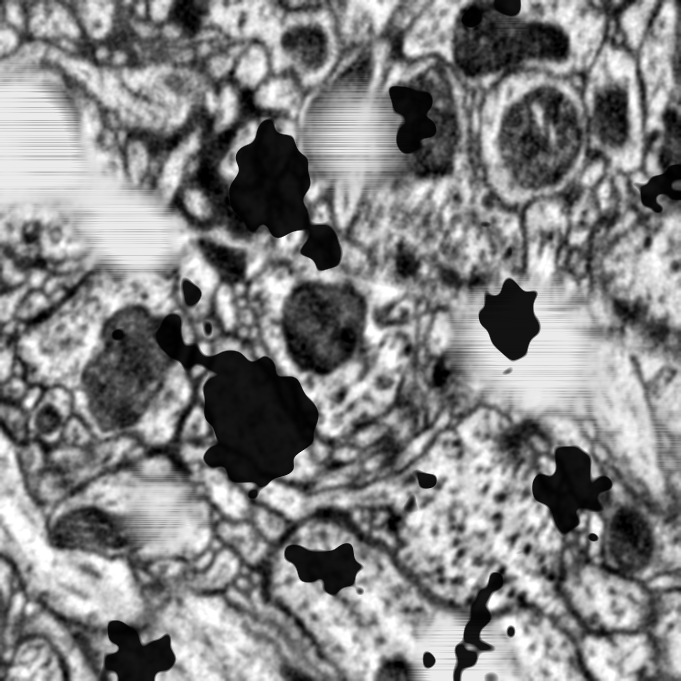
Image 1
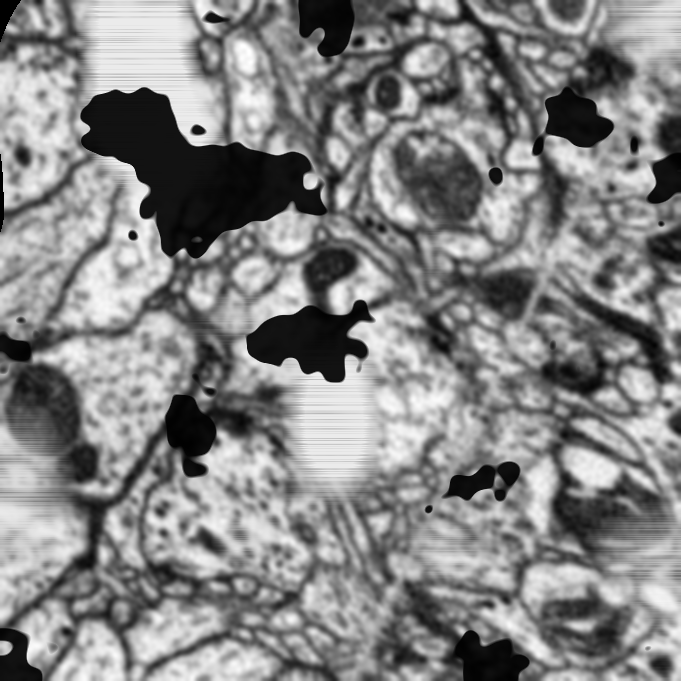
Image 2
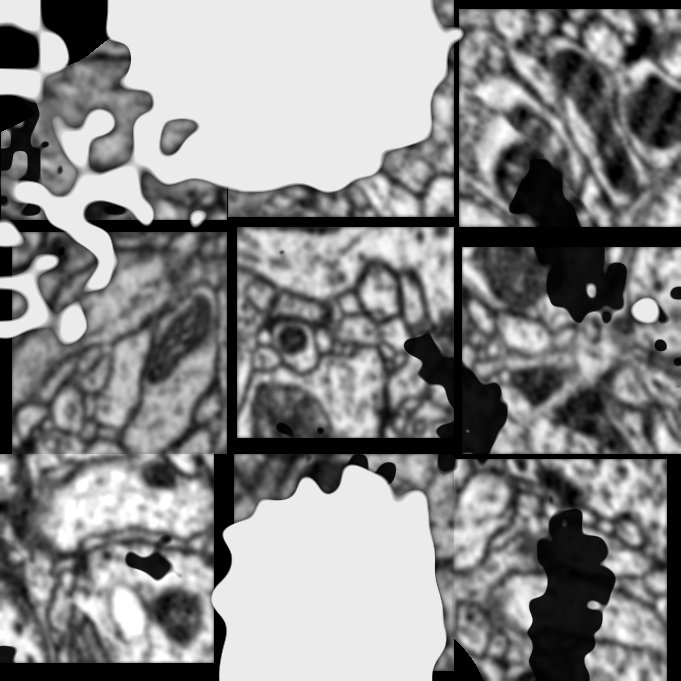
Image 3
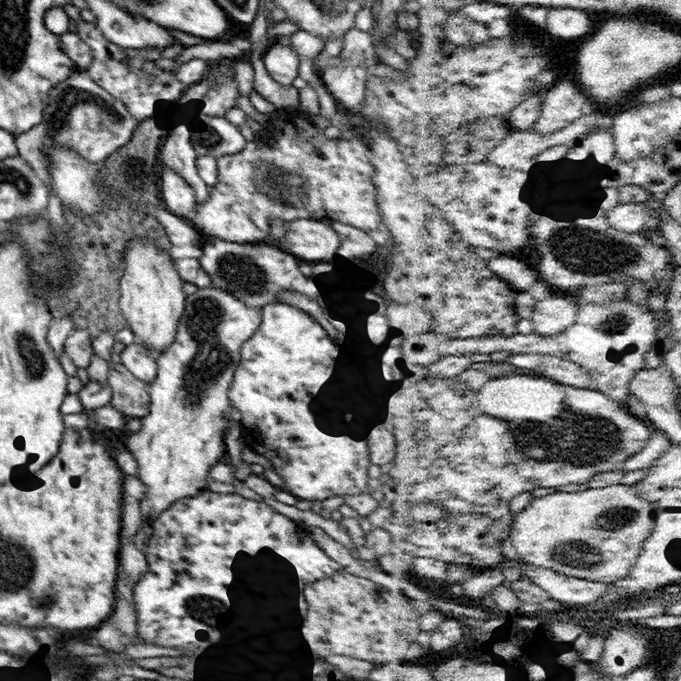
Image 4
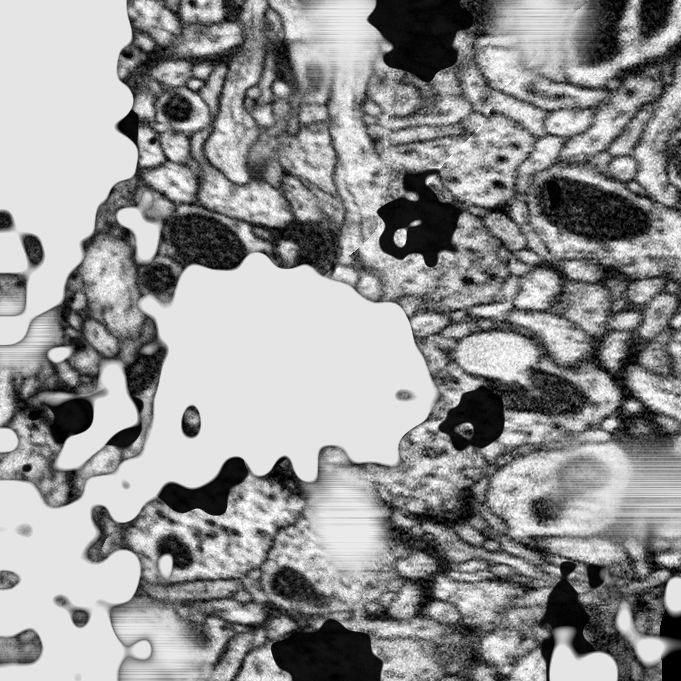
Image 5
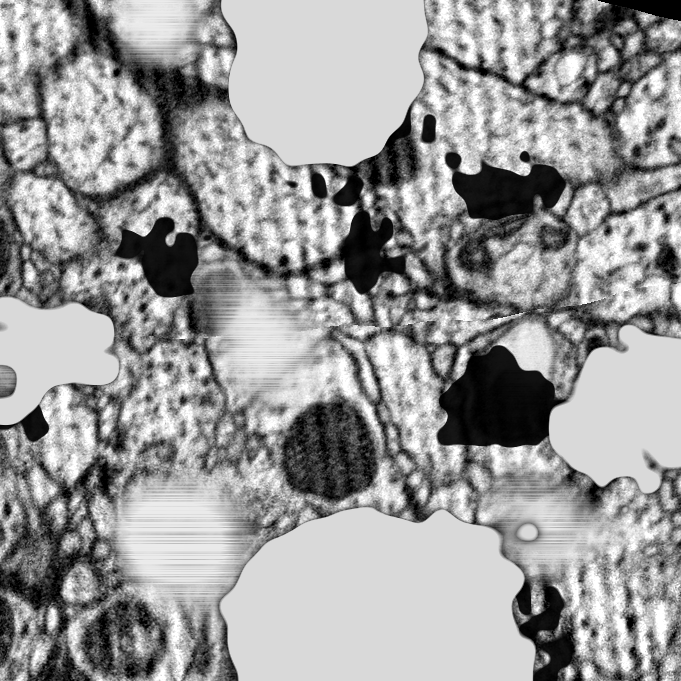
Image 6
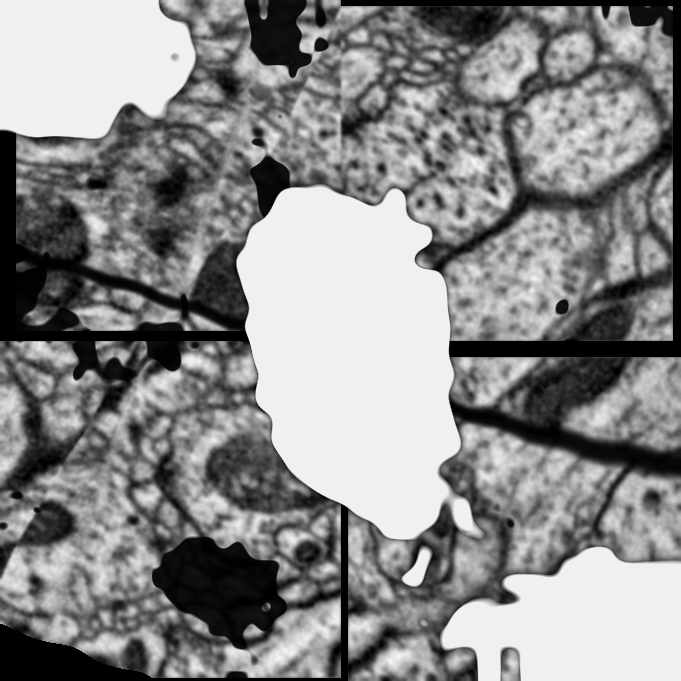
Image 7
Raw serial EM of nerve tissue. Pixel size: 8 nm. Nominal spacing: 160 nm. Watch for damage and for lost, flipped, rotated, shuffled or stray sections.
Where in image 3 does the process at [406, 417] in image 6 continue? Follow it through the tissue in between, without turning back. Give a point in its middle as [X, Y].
[104, 497]

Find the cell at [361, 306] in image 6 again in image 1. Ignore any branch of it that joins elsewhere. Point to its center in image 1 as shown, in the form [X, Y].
[269, 523]

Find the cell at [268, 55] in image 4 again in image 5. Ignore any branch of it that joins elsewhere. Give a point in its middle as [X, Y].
[235, 132]

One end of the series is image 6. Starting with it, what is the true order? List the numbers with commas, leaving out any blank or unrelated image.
6, 7, 1, 3, 2, 4, 5

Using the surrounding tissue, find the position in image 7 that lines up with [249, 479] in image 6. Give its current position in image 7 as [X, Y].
[201, 252]

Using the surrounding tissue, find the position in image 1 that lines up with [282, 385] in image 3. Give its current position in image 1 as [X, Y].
[93, 404]

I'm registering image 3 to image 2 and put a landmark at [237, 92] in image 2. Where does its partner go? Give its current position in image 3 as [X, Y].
[154, 297]

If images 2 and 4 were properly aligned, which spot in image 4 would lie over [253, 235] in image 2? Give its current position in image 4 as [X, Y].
[130, 312]

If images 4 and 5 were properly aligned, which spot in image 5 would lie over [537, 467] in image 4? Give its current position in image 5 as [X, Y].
[510, 421]

